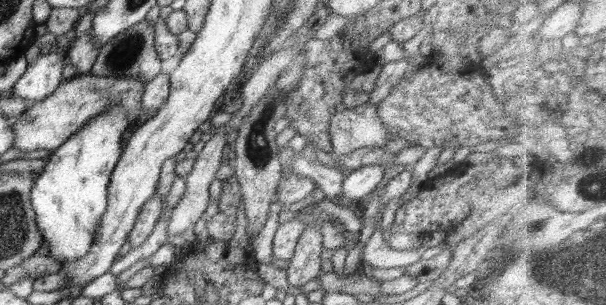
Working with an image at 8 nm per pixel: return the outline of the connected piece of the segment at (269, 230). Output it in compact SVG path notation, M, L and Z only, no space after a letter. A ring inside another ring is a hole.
M276 193L270 203L268 218L264 227L256 238L251 240L251 248L254 249L254 258L258 263L271 264L273 254L273 238L279 227L279 213L284 209L284 206L276 200Z

